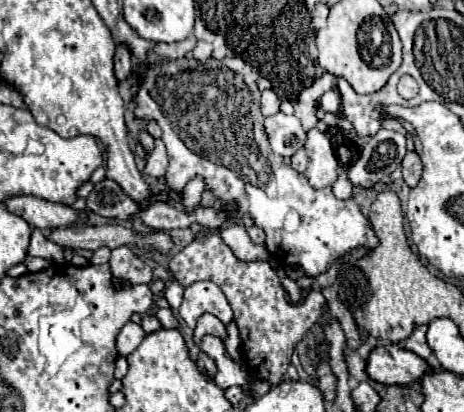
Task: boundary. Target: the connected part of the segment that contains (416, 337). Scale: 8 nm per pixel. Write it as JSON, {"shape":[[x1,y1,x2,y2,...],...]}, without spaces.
{"shape":[[428,325,416,327,414,333,412,333,412,337,406,339,406,349,412,351,412,353,416,353,418,357,422,357,424,361,428,361,434,369,438,369,438,367,440,367,440,365,438,365,438,359,434,357,432,349,430,349,428,343,426,343,426,331,428,331]]}

